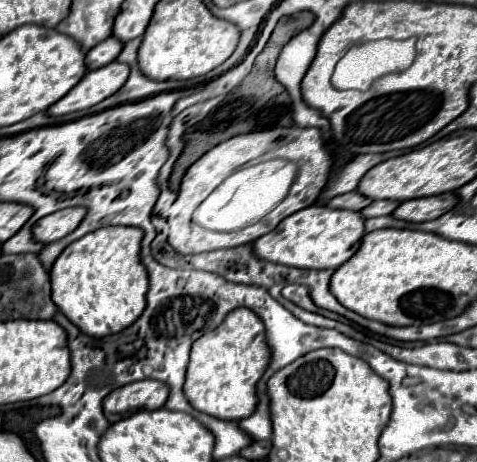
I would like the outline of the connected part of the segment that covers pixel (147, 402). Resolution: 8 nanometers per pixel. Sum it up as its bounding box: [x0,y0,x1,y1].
[104,380,170,420]

